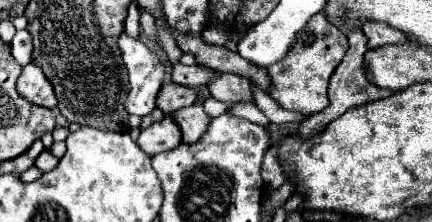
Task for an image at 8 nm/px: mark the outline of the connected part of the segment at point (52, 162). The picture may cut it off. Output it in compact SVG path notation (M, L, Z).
M44 150L44 152L36 158L36 166L38 166L42 172L52 170L56 164L58 164L58 158L56 158L56 156L52 156L48 150Z

